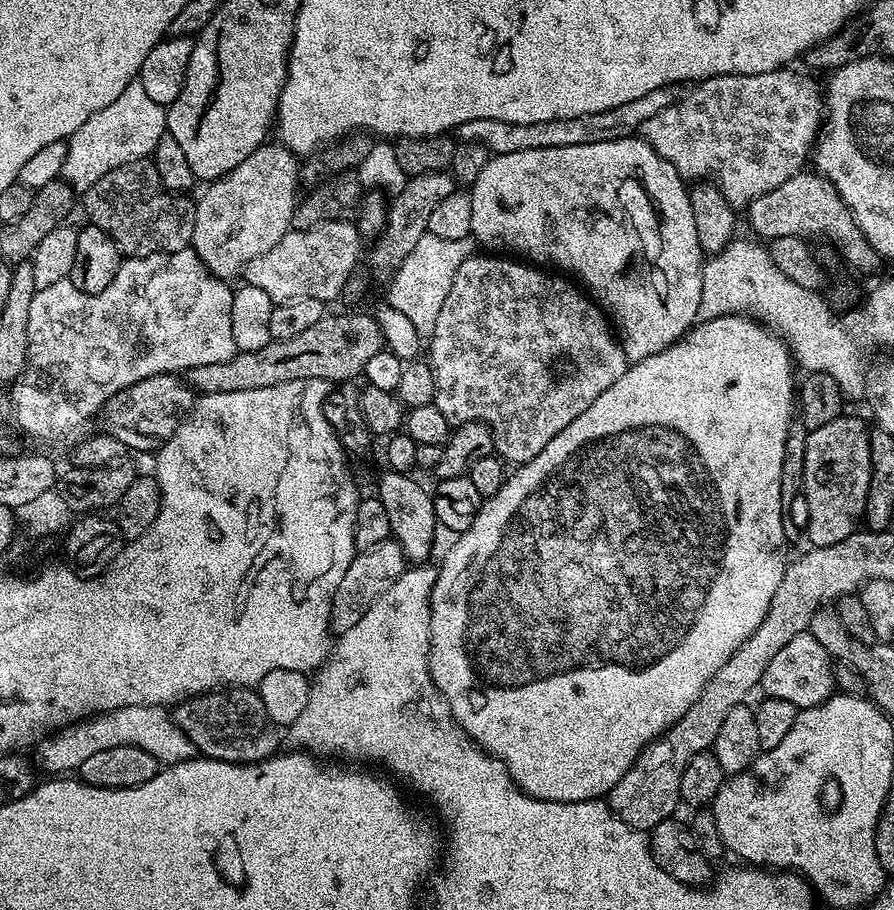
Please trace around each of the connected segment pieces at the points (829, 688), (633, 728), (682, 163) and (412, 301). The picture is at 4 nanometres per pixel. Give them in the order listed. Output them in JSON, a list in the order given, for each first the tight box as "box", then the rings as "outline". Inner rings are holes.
[{"box":[759,630,837,710],"outline":[[[807,630],[799,632],[794,638],[790,638],[790,642],[786,642],[786,646],[782,646],[782,650],[778,650],[778,654],[774,654],[774,658],[766,667],[766,672],[762,674],[759,687],[762,691],[764,690],[765,697],[782,698],[782,702],[790,702],[797,710],[813,708],[833,695],[834,689],[837,687],[834,661],[826,654],[826,650],[822,650],[818,638],[814,638]]]},{"box":[428,316,794,802],"outline":[[[719,316],[713,320],[705,320],[697,323],[695,327],[684,333],[680,339],[674,341],[666,350],[658,354],[650,354],[650,358],[637,360],[574,422],[563,428],[534,459],[525,464],[519,465],[516,472],[505,479],[504,484],[498,490],[498,494],[487,497],[481,503],[480,513],[474,518],[474,522],[464,532],[455,537],[456,540],[448,548],[448,553],[444,556],[444,561],[436,568],[436,581],[432,591],[432,601],[430,602],[430,636],[428,642],[428,669],[432,675],[432,680],[436,688],[444,695],[444,700],[452,711],[452,717],[460,723],[460,729],[469,736],[475,743],[480,745],[489,756],[496,756],[506,766],[506,770],[512,775],[513,782],[520,787],[520,791],[536,800],[549,800],[550,802],[582,802],[583,800],[599,800],[607,797],[609,790],[622,779],[630,770],[630,766],[641,752],[652,743],[653,740],[660,739],[673,724],[678,723],[682,714],[698,702],[699,696],[706,689],[706,684],[710,678],[718,673],[718,670],[725,665],[736,650],[760,626],[766,612],[770,607],[771,599],[774,597],[774,590],[778,590],[778,582],[782,582],[782,574],[786,567],[784,560],[784,516],[786,510],[782,506],[782,458],[786,448],[786,438],[788,437],[788,427],[794,422],[790,412],[794,410],[794,380],[792,384],[792,368],[794,361],[792,353],[788,351],[787,344],[772,331],[765,328],[758,320],[753,320],[751,316]]]},{"box":[642,66,822,206],"outline":[[[785,66],[777,68],[775,72],[767,72],[766,74],[712,76],[709,80],[701,80],[693,87],[696,88],[693,92],[685,91],[679,100],[675,100],[670,106],[666,106],[666,110],[661,110],[659,114],[654,114],[654,118],[647,120],[642,129],[642,138],[663,160],[670,162],[670,166],[674,166],[674,170],[678,170],[678,174],[686,182],[714,183],[732,205],[746,206],[754,198],[758,198],[770,190],[774,190],[778,186],[782,186],[782,182],[786,182],[791,176],[801,171],[805,167],[804,159],[807,156],[809,159],[810,153],[813,151],[816,143],[822,123],[822,88],[821,85],[816,85],[810,77],[803,76],[803,74],[808,74],[805,74],[803,71],[800,71],[801,73],[791,72],[792,70],[791,67]]]},{"box":[386,234,474,338],"outline":[[[426,234],[418,238],[418,244],[410,250],[410,254],[406,254],[402,266],[391,273],[386,304],[410,318],[411,325],[421,338],[432,337],[442,302],[446,302],[446,294],[450,294],[450,282],[454,282],[458,266],[462,266],[462,262],[473,254],[474,244],[469,237],[447,239]]]}]

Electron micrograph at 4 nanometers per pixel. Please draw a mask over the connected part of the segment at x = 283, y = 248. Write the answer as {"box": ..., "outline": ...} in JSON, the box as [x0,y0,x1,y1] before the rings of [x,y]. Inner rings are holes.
{"box":[243,219,362,304],"outline":[[[351,219],[327,220],[310,230],[289,230],[266,254],[254,258],[244,268],[243,279],[266,290],[276,304],[290,300],[323,300],[331,302],[341,291],[356,264],[362,233]]]}

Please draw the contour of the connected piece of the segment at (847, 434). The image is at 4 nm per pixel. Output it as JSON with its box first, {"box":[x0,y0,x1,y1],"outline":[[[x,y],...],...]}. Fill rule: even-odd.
{"box":[802,414,870,548],"outline":[[[841,414],[826,426],[811,429],[806,442],[802,504],[808,507],[808,536],[818,548],[842,542],[842,538],[857,531],[868,497],[870,432],[858,417],[848,415]]]}

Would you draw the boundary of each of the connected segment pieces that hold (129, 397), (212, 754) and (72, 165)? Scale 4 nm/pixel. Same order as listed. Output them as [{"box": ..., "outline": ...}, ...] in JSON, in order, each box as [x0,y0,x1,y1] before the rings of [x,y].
[{"box":[102,375,193,454],"outline":[[[179,375],[151,376],[115,392],[102,409],[102,421],[107,435],[118,438],[125,449],[152,454],[174,435],[193,403],[193,389]]]},{"box":[170,688,281,764],"outline":[[[226,688],[202,692],[179,701],[171,709],[170,715],[182,730],[182,734],[190,738],[193,749],[201,757],[209,760],[221,760],[231,764],[257,764],[259,760],[266,760],[269,756],[277,755],[281,751],[281,729],[274,721],[268,719],[259,691],[252,688]]]},{"box":[62,79,167,192],"outline":[[[139,79],[105,109],[92,114],[67,141],[67,158],[62,176],[75,191],[85,192],[103,174],[126,162],[145,159],[157,148],[158,142],[167,133],[167,109],[147,97]]]}]

